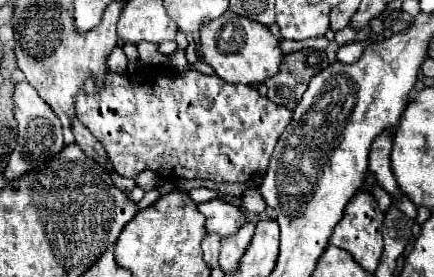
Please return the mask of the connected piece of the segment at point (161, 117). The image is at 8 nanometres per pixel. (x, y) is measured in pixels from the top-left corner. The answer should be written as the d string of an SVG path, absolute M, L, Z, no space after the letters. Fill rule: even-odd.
M142 68L140 72L134 72L134 74L116 74L116 72L106 72L106 78L104 78L104 84L98 86L94 82L94 78L88 78L84 82L84 88L76 94L76 100L74 100L74 106L76 106L76 118L94 134L94 138L104 146L108 158L112 160L116 172L120 176L126 176L126 178L136 178L140 172L144 170L152 170L156 174L163 178L168 179L172 176L176 178L184 178L184 180L212 180L212 182L246 182L250 180L256 172L262 172L268 168L268 162L270 162L270 156L274 152L274 146L280 138L280 134L286 130L286 126L292 122L292 110L286 110L284 106L278 106L274 102L270 102L268 98L262 98L258 94L256 88L248 86L248 84L228 84L228 82L222 82L216 74L208 76L208 74L202 74L202 72L196 72L192 68L188 68L186 72L174 72L168 76L168 68Z

